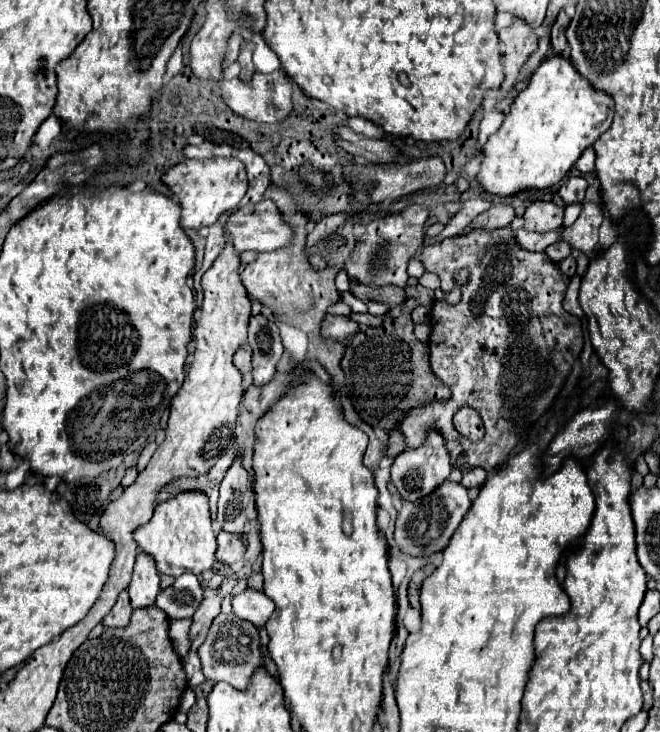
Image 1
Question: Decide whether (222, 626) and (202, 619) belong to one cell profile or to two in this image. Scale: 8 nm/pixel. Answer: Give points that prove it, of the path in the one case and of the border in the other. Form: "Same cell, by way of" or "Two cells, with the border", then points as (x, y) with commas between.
Two cells, with the border (197, 652), (197, 649), (204, 643), (214, 618), (221, 613)

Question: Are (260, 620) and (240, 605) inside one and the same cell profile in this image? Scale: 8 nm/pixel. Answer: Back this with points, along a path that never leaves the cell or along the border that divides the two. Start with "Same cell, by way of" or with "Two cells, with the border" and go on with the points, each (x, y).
Same cell, by way of (249, 611)

